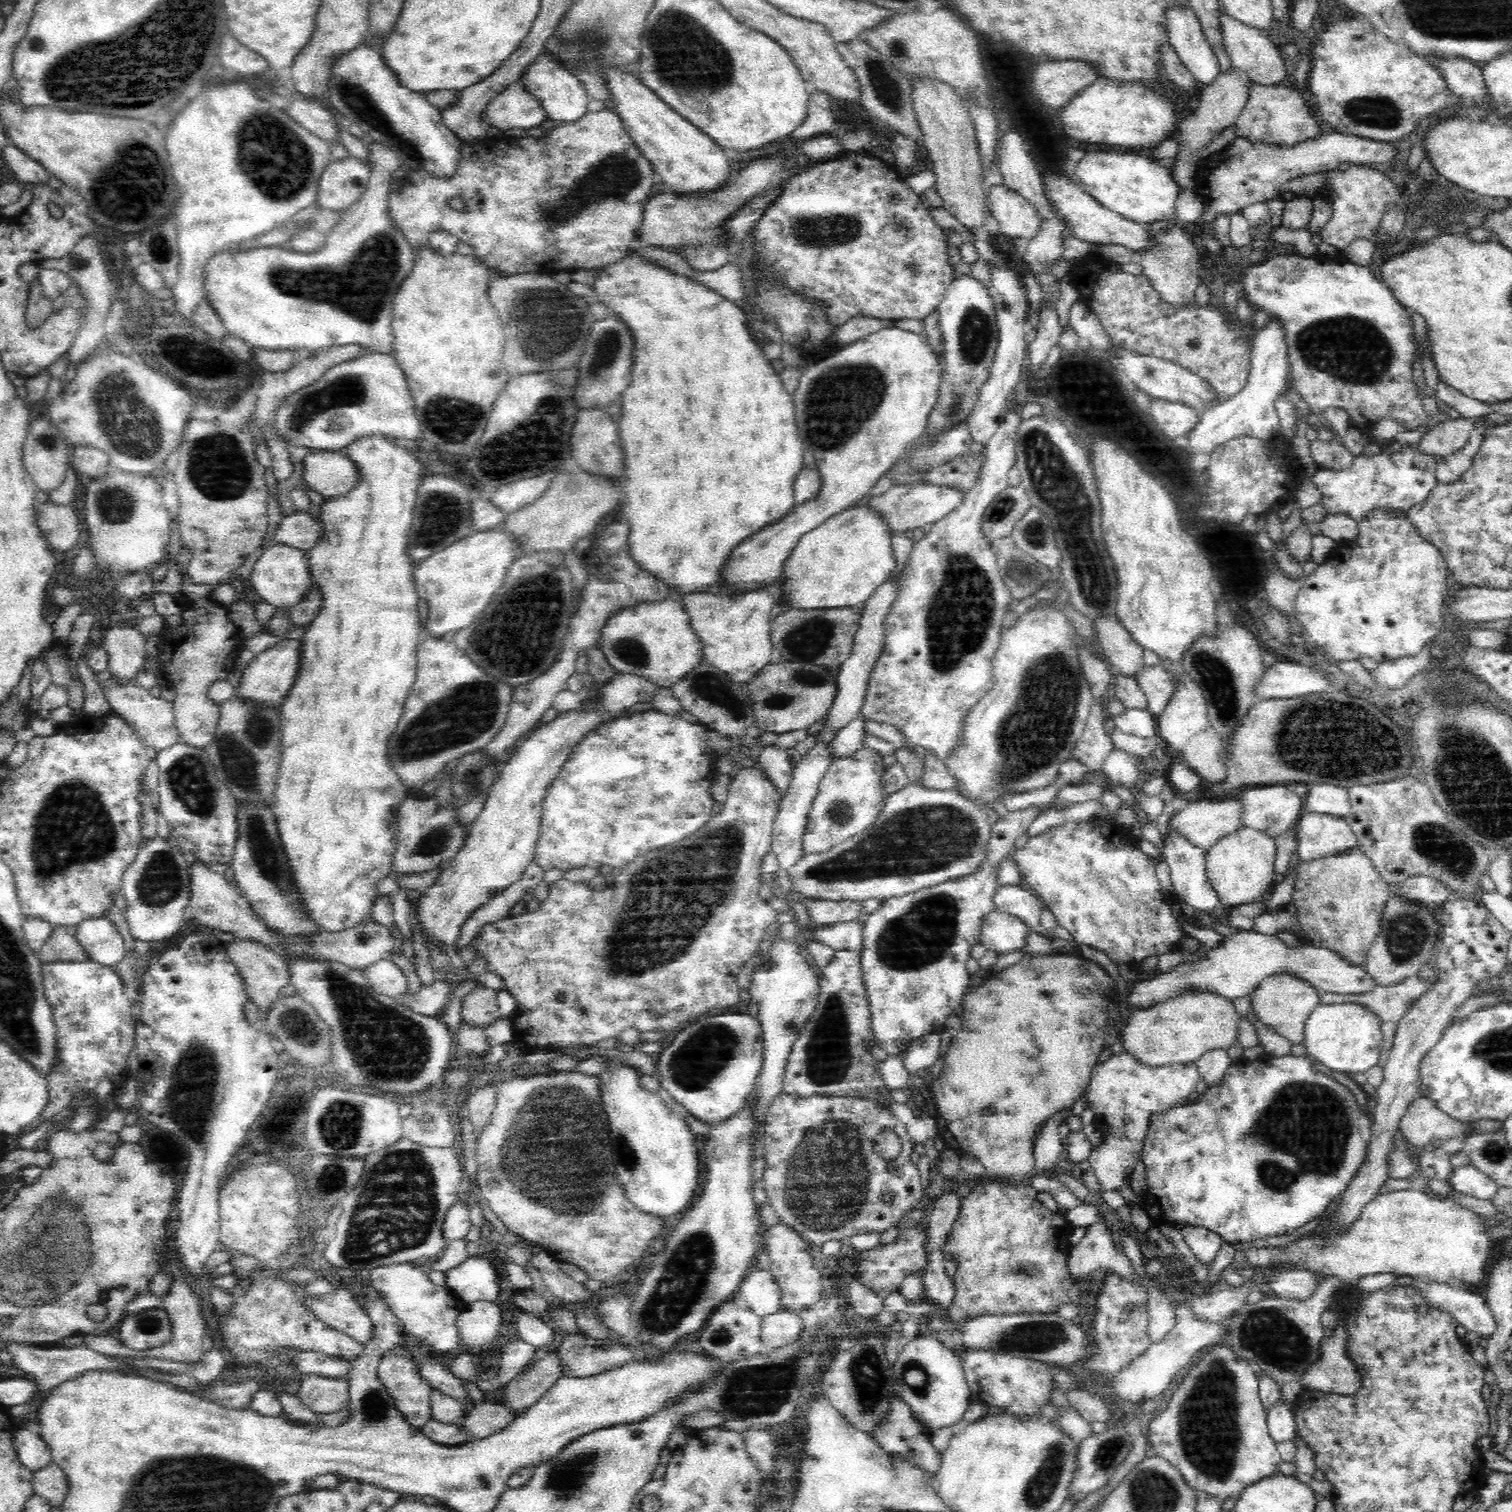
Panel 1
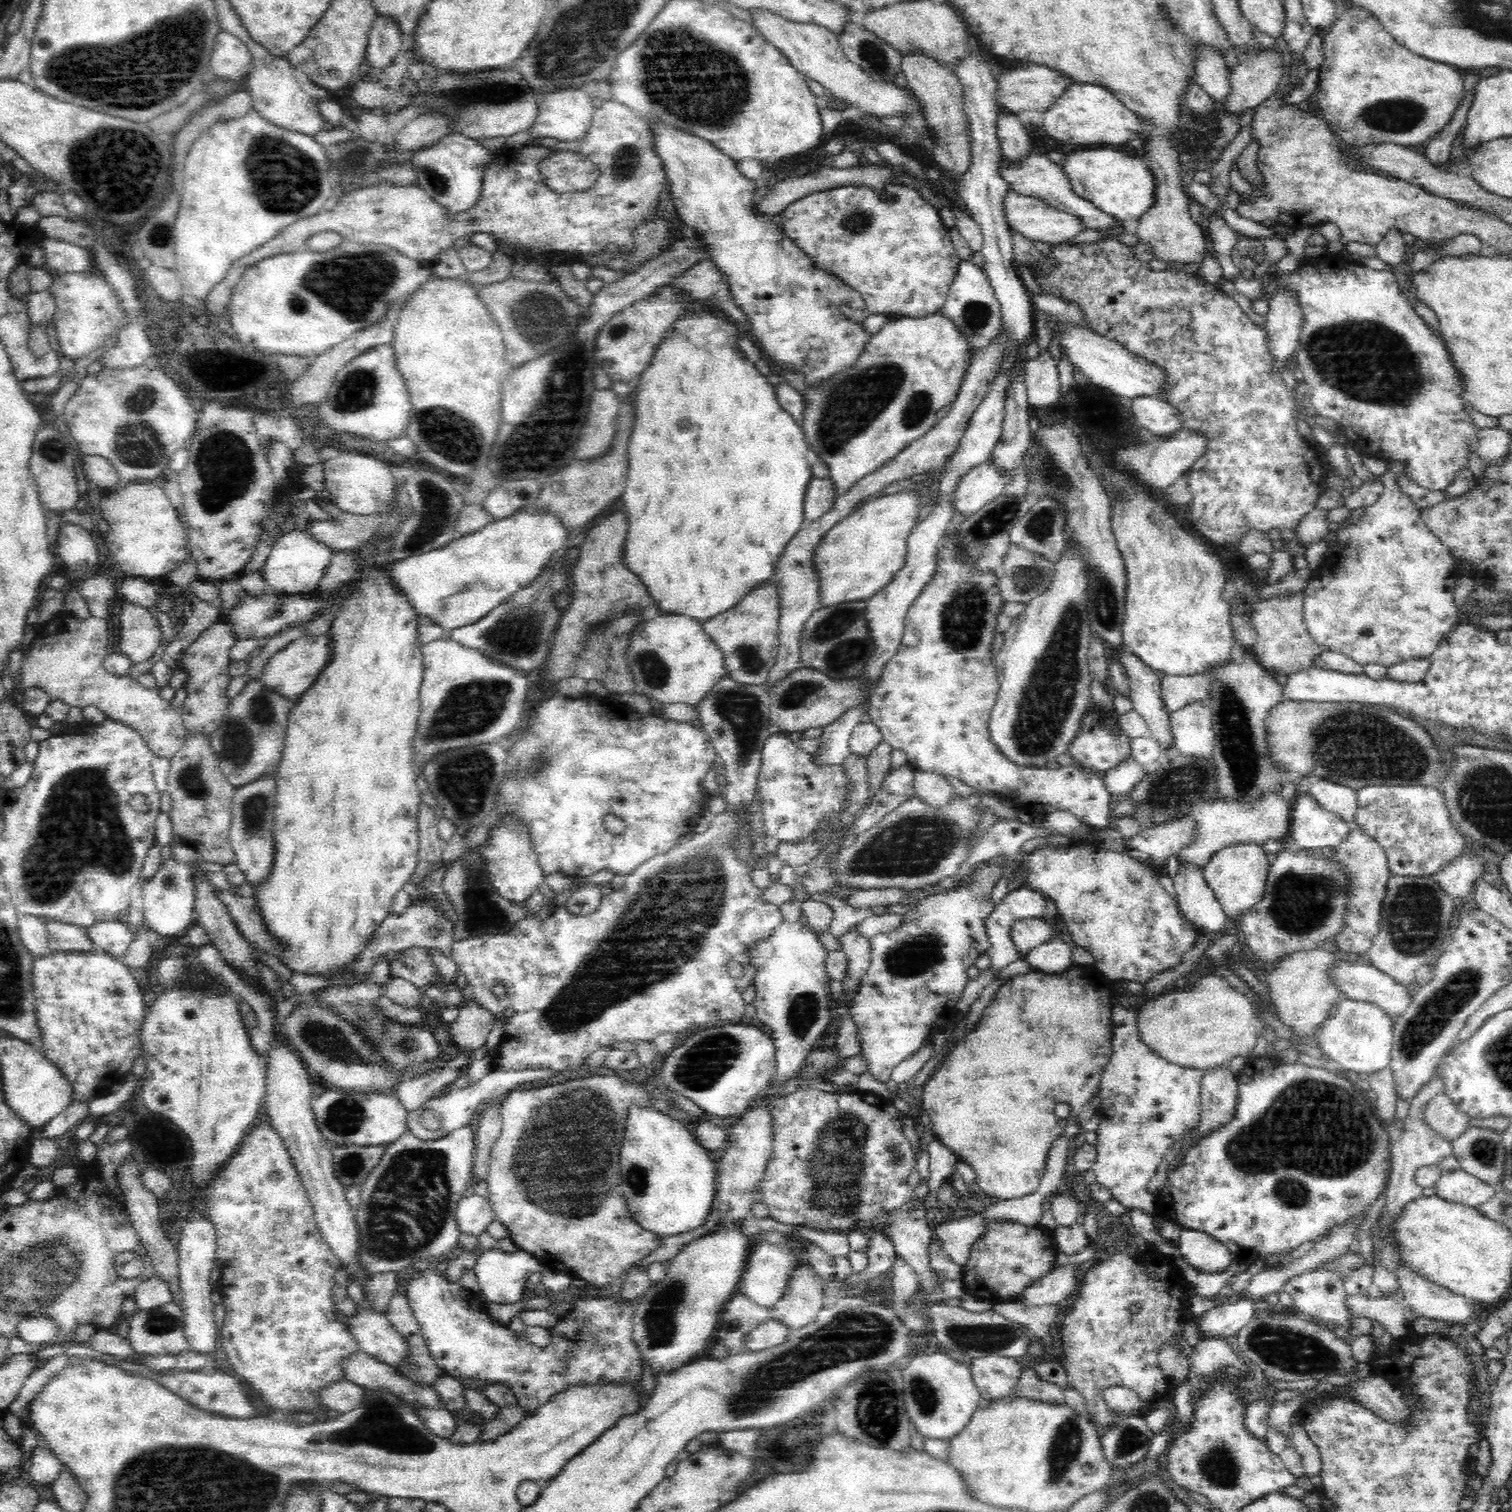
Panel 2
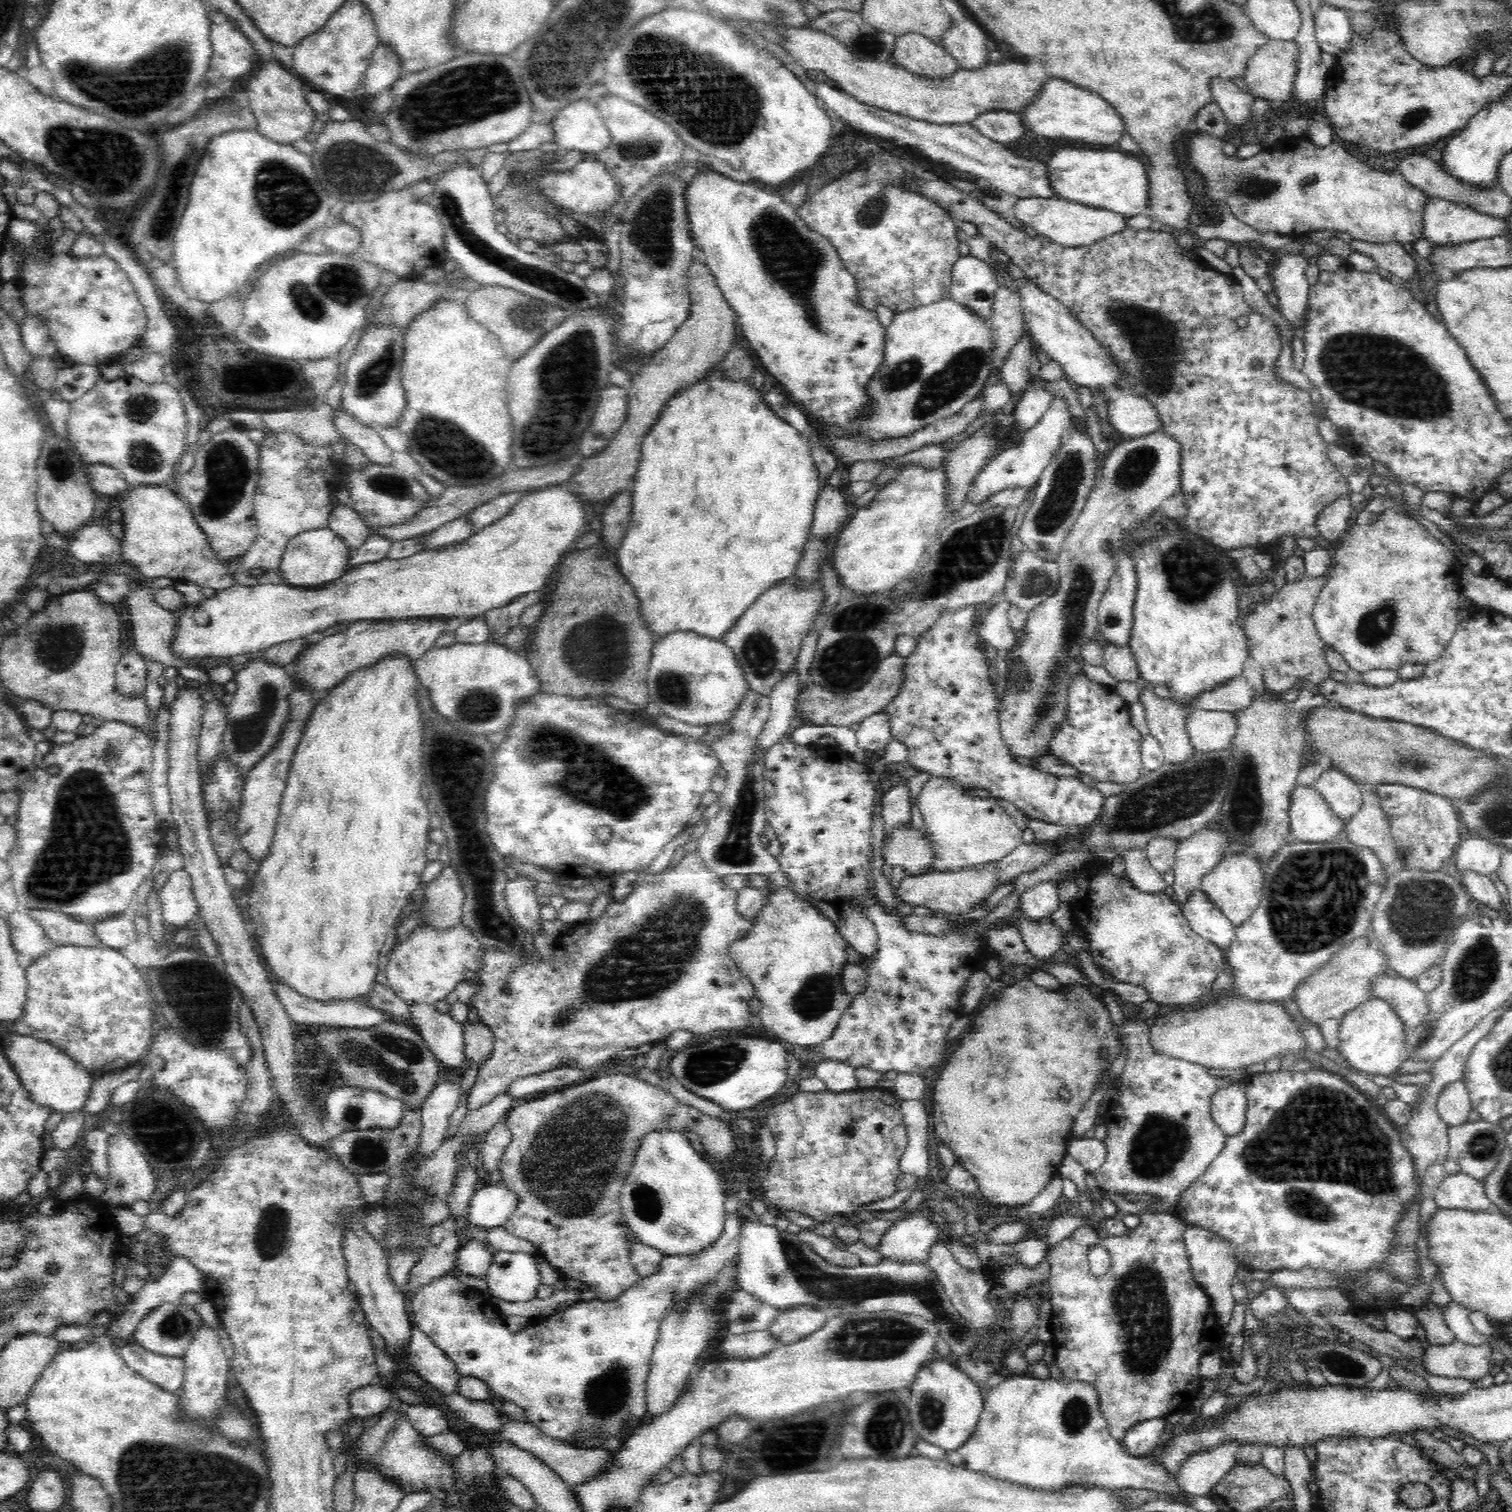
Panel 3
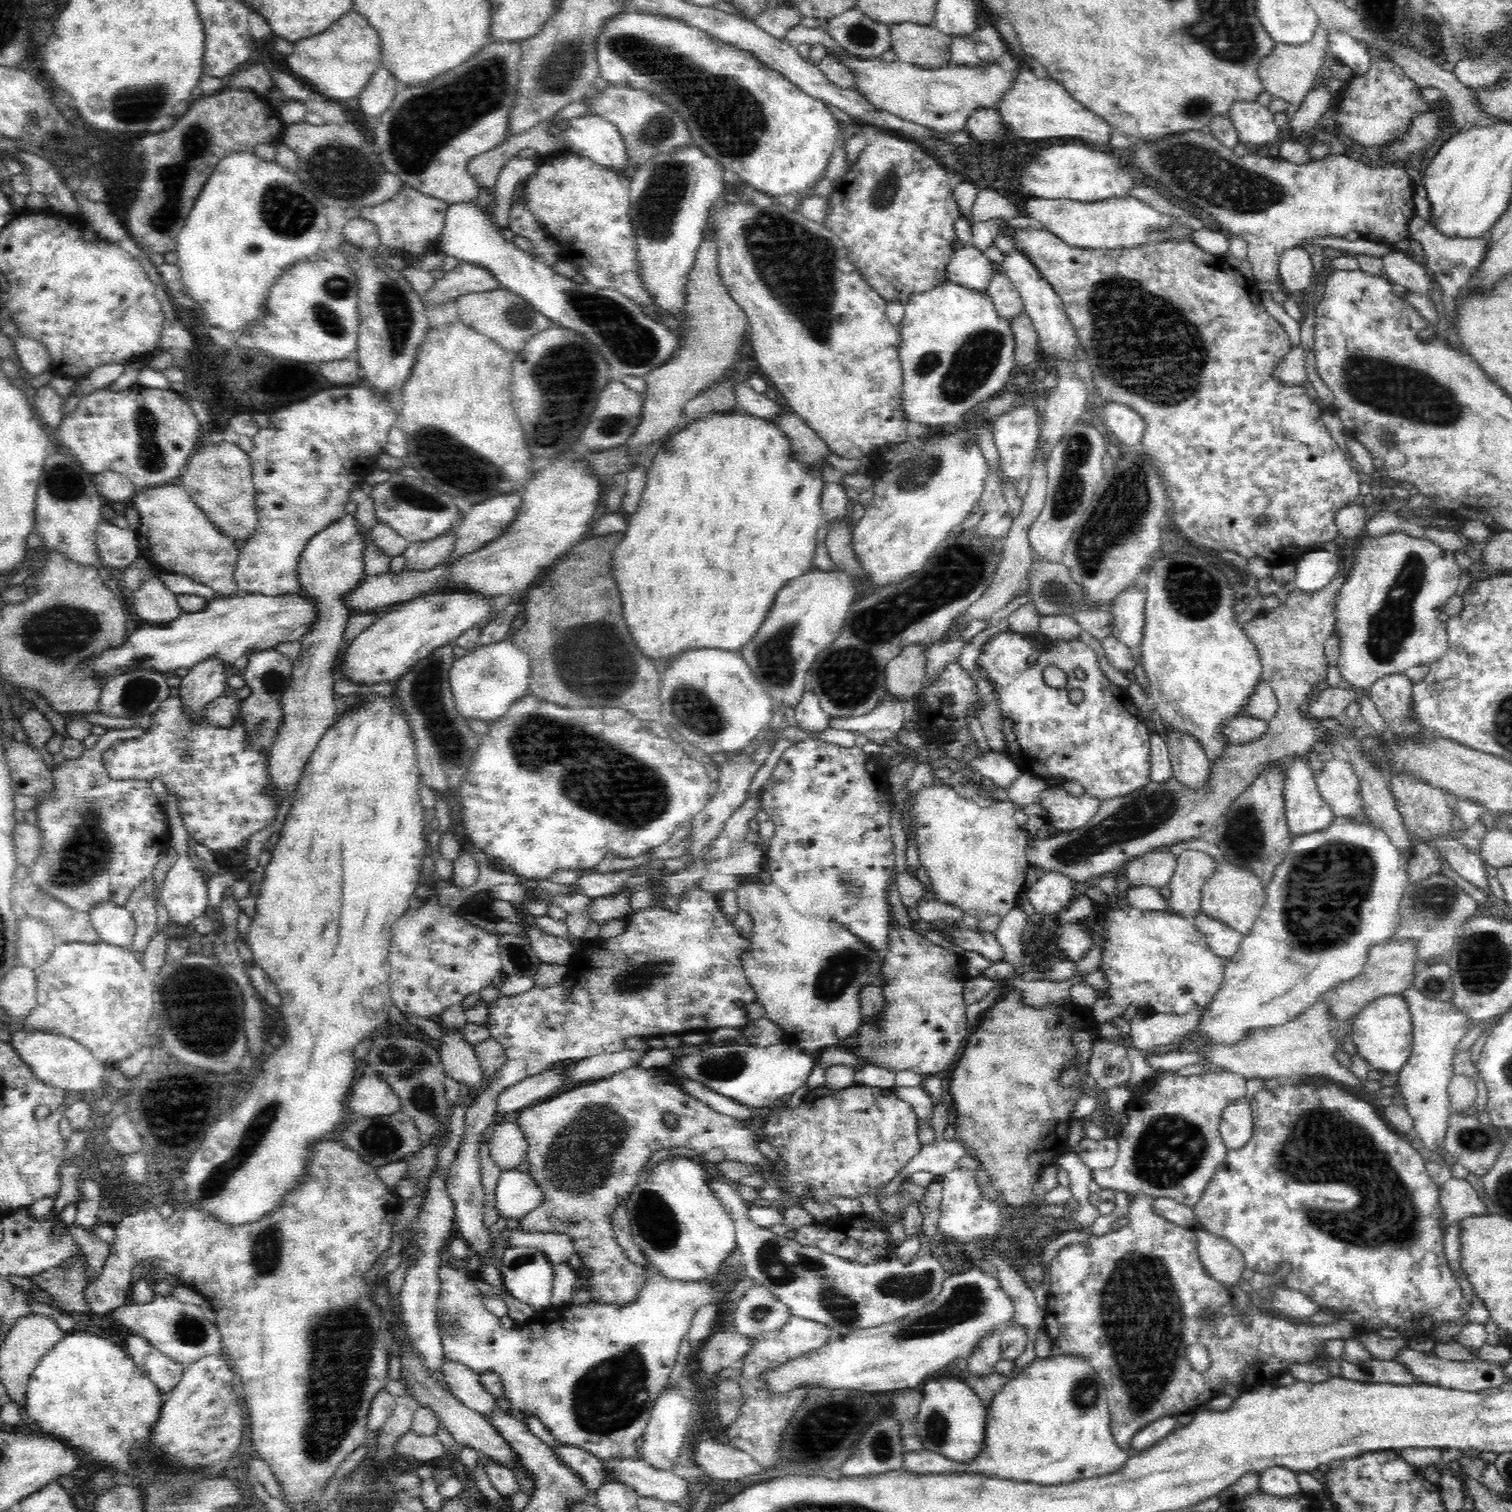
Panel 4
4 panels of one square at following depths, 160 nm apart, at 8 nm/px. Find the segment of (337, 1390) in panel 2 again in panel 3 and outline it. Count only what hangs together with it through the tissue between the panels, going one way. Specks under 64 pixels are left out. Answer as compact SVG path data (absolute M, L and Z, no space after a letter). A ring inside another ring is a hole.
M369 1385L356 1390L351 1395L350 1406L353 1417L360 1420L370 1420L371 1417L384 1413L389 1406L396 1404L393 1395L383 1386Z

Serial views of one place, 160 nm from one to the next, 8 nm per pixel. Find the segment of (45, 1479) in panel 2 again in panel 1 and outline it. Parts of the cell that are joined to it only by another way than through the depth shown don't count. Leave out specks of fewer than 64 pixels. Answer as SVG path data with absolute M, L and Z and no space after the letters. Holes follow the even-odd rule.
M25 1428L14 1432L14 1447L19 1461L33 1473L52 1462L51 1452L40 1434Z

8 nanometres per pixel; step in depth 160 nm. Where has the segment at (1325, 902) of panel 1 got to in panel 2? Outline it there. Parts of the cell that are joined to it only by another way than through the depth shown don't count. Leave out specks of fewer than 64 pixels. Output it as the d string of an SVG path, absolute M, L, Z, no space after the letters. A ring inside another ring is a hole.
M1353 823L1348 836L1334 848L1333 857L1330 859L1340 861L1343 870L1349 875L1349 906L1347 916L1344 919L1344 931L1335 937L1334 944L1340 951L1356 953L1366 956L1372 947L1372 942L1379 934L1380 921L1382 916L1382 904L1386 896L1387 883L1391 875L1388 865L1388 857L1380 843L1368 837L1358 825Z

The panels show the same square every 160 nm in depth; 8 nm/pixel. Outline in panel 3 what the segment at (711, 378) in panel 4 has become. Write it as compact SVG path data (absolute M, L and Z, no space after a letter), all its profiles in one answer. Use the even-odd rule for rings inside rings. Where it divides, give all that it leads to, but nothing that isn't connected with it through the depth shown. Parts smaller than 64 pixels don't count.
M694 262L690 267L688 276L689 295L691 298L688 318L682 326L678 327L676 334L666 343L666 346L654 352L649 362L642 366L640 372L633 378L630 388L626 387L628 415L623 428L599 454L586 458L578 474L574 474L574 478L567 483L570 490L582 497L582 501L584 501L586 506L588 506L588 503L608 500L608 498L612 498L623 489L628 489L632 486L633 477L638 471L643 452L642 440L648 437L651 429L660 421L662 411L665 410L667 403L673 397L679 396L679 393L687 387L692 387L698 382L702 382L706 378L708 370L716 368L726 358L726 354L732 350L732 346L736 343L736 324L734 323L736 314L724 298L720 287L717 285L717 280L707 263Z

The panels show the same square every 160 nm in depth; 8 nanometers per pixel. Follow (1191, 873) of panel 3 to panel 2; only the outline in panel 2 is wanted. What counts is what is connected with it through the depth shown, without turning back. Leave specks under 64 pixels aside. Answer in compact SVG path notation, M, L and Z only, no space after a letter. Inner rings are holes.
M1275 793L1264 794L1262 798L1254 802L1236 802L1224 799L1202 800L1196 806L1192 806L1190 816L1196 823L1195 839L1176 854L1179 864L1184 867L1190 865L1204 869L1210 862L1214 852L1232 844L1244 844L1244 842L1254 842L1262 845L1267 840L1288 839L1291 823L1291 808Z

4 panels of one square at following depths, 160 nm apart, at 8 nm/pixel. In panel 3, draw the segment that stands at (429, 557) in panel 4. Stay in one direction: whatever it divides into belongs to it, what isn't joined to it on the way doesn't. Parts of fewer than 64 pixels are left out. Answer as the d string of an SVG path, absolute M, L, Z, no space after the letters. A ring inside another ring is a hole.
M467 517L456 518L453 522L440 526L436 531L431 531L426 536L423 550L436 550L450 544L466 541L474 535L474 527Z

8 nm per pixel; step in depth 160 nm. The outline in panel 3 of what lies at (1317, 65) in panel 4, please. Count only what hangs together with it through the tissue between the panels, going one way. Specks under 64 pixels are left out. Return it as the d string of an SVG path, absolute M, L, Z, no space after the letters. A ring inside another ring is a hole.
M1269 40L1248 60L1244 79L1254 98L1288 102L1294 92L1298 60L1294 41Z

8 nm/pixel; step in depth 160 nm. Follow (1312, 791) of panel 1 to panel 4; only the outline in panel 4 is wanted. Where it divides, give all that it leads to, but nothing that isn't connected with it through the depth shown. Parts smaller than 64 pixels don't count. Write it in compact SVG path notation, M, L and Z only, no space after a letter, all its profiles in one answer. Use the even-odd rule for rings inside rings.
M1334 757L1327 760L1316 782L1320 794L1335 815L1354 817L1362 811L1360 781L1350 761Z

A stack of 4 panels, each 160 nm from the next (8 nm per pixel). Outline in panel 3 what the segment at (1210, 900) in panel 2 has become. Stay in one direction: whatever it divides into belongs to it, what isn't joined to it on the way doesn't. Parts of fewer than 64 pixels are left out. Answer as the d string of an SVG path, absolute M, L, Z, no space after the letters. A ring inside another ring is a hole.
M1197 889L1186 902L1183 914L1195 934L1226 950L1236 937L1236 927L1214 905L1203 891Z

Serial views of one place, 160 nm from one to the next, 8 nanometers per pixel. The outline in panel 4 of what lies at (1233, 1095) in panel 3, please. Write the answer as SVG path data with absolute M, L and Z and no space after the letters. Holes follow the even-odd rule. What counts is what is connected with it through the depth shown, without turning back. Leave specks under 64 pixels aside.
M1245 1096L1224 1108L1219 1131L1228 1151L1242 1149L1253 1132L1254 1110Z

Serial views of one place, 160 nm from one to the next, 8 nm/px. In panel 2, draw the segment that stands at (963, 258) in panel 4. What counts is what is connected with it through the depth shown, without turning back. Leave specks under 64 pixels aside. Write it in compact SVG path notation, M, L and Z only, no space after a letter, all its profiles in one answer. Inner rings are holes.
M972 259L960 261L957 275L940 312L954 320L954 325L960 327L960 331L966 335L966 339L970 343L970 358L977 353L978 349L986 346L1002 327L1000 303L996 299L990 279L988 279L984 267L976 265Z

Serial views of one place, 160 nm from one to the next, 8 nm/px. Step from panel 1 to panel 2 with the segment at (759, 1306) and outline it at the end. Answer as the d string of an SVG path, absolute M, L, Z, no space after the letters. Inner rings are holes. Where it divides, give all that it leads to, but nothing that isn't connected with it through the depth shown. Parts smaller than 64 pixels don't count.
M759 1237L750 1247L746 1270L737 1286L738 1293L746 1295L748 1299L760 1306L771 1309L784 1296L788 1282L792 1278L792 1270L798 1264L800 1264L800 1258L794 1252L791 1254L788 1250L782 1250L778 1245L772 1245L764 1237Z

